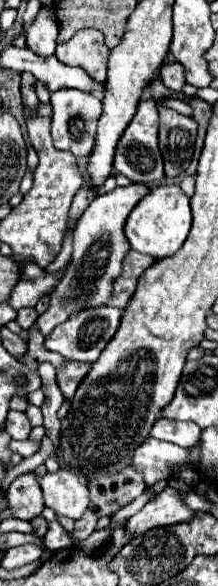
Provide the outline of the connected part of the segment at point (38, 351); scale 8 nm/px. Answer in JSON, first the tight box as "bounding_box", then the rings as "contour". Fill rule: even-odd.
{"bounding_box":[20,325,66,371],"contour":[[[32,325],[30,327],[30,349],[28,349],[28,355],[24,359],[20,359],[20,361],[36,371],[42,361],[52,363],[54,367],[62,367],[66,359],[62,355],[56,355],[52,351],[46,351],[44,349],[44,335],[42,335],[42,331],[36,325]]]}

